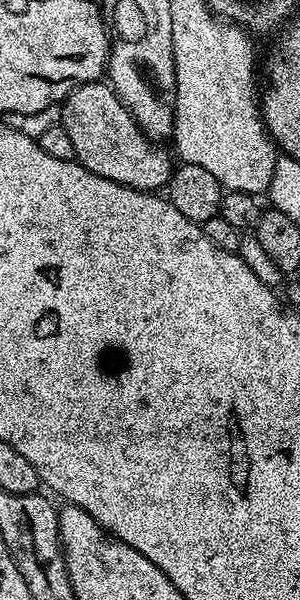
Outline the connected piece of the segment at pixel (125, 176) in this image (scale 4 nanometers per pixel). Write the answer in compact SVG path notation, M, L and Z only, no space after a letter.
M106 82L83 83L67 95L61 106L62 125L73 141L75 159L84 169L135 191L155 193L170 183L173 162L163 148L166 146L143 134L143 130L135 124L131 111Z

